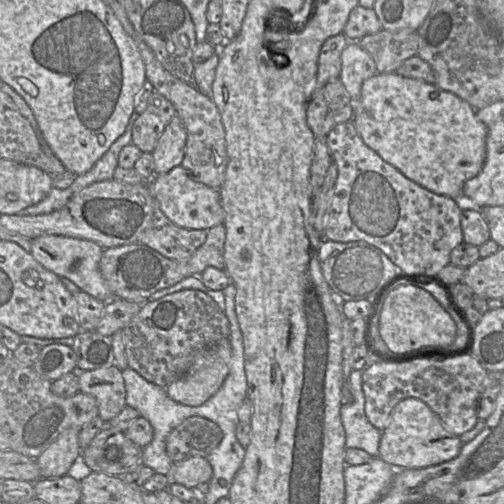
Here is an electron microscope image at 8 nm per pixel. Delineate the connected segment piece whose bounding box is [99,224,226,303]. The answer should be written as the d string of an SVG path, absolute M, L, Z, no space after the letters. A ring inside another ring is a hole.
M224 224L208 229L205 242L190 258L184 260L169 259L142 243L110 247L103 250L99 269L114 298L144 303L158 290L171 287L190 276L201 276L207 267L225 270L225 239Z

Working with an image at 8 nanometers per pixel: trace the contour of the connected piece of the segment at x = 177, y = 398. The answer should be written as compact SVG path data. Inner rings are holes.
M229 339L201 349L189 369L180 379L165 387L175 402L200 406L222 386L230 370L232 349Z

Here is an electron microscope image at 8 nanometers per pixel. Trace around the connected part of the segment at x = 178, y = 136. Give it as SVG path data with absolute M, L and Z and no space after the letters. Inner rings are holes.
M178 115L172 117L152 152L154 175L165 174L181 165L186 149L187 133Z

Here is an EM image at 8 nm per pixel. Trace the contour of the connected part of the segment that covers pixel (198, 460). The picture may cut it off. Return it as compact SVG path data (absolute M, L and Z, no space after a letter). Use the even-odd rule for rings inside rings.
M191 457L184 461L173 463L170 480L192 489L199 484L208 483L212 477L213 469L205 457Z

